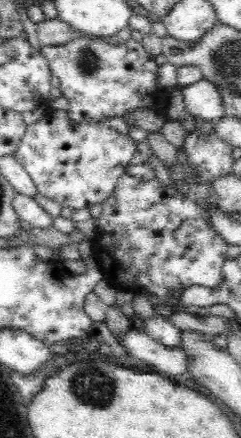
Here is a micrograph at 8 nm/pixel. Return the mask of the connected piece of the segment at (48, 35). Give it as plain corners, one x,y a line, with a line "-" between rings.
60,18
54,20
44,20
38,24
38,38
42,42
42,46
60,46
66,44
70,40
76,38
86,38
86,40
102,40
110,46
120,46
132,40
132,26
126,26
124,30
120,30
114,36
90,36
90,34
80,34
74,28
70,28
70,24
64,24

